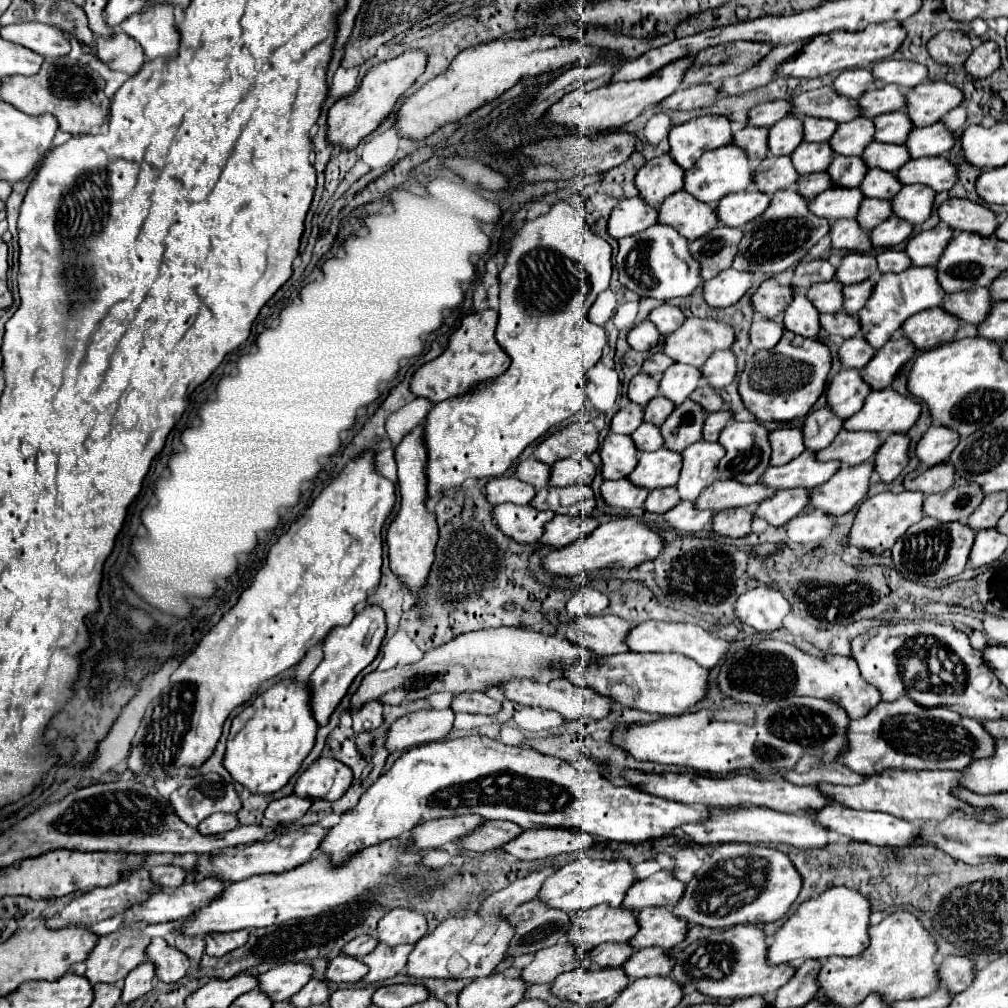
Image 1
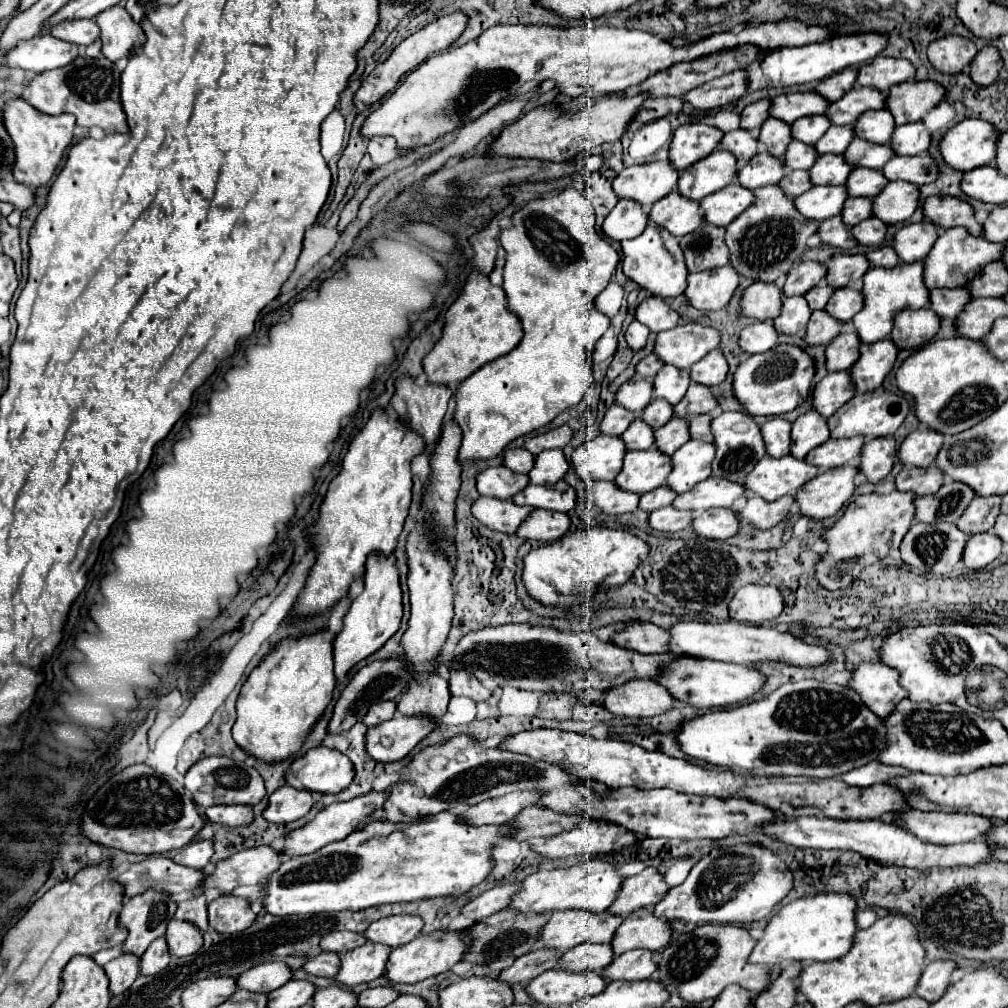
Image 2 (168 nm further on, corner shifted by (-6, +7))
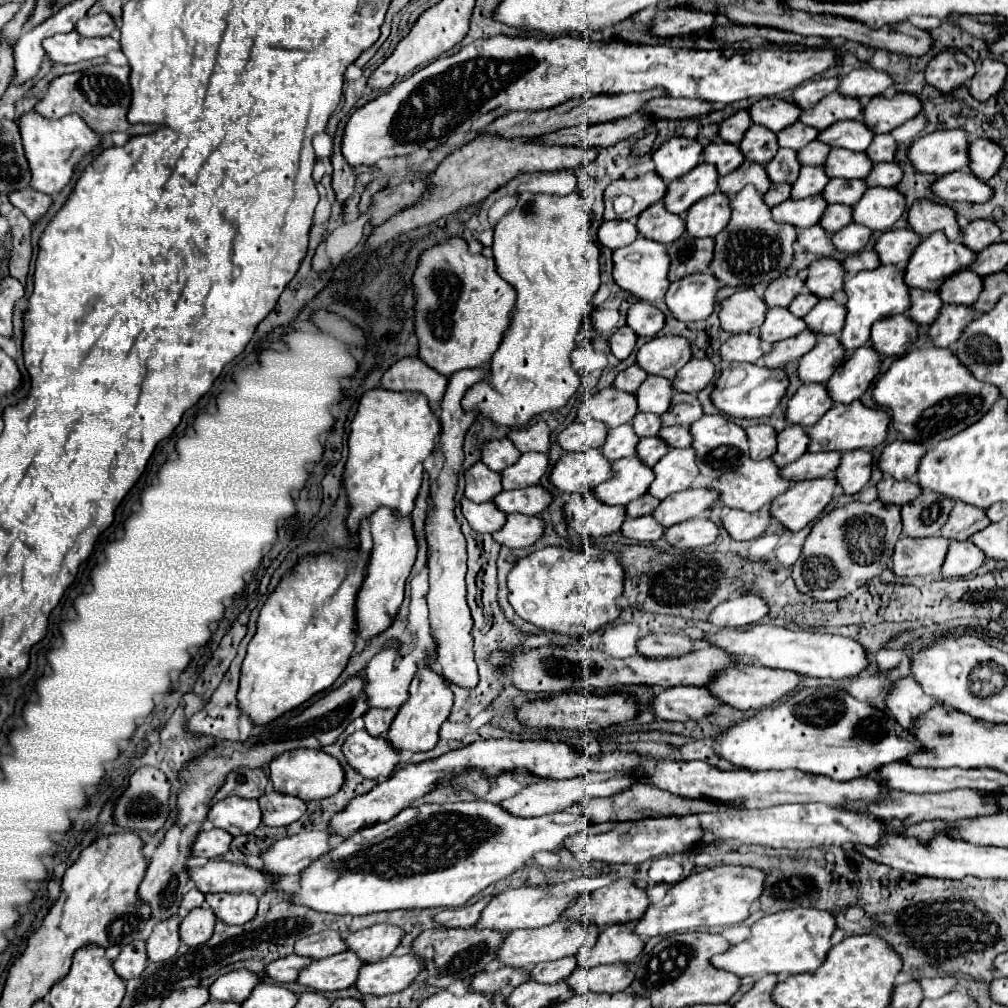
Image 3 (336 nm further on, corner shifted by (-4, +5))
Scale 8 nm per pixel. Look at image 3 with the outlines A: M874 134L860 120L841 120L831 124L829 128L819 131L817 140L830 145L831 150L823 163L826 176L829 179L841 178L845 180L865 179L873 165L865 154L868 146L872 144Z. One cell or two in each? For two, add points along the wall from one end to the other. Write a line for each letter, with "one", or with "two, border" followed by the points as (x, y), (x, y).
A: two, border (831, 148), (845, 147), (853, 151), (864, 152)

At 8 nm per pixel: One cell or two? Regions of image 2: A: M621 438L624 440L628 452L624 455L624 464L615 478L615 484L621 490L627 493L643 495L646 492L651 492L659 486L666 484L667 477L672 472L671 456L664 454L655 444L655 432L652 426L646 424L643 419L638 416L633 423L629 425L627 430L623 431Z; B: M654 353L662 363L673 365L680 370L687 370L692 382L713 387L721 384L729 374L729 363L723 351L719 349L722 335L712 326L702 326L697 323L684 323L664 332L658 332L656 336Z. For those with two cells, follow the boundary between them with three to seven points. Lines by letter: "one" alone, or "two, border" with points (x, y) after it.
A: two, border (655, 445), (647, 449), (628, 451)
B: two, border (718, 347), (715, 347), (699, 359), (689, 371)

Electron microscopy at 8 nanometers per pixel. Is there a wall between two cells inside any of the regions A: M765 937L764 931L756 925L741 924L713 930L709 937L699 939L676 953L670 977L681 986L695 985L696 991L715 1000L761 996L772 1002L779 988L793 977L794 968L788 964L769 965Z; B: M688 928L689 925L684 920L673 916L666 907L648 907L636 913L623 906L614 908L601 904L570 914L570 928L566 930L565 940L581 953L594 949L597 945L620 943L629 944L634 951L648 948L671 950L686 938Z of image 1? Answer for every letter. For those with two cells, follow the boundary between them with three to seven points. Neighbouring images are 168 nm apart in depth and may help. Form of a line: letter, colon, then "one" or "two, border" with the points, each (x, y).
A: one
B: two, border (637, 913), (635, 915), (637, 929), (627, 942)

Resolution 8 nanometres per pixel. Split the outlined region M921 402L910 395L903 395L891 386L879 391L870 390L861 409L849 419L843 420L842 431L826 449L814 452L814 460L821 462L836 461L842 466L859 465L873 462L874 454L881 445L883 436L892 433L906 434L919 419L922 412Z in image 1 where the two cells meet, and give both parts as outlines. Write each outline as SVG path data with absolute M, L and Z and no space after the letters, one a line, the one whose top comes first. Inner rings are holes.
M891 386L879 391L870 390L861 409L843 420L846 432L874 432L880 435L906 434L919 419L921 402L903 395Z
M842 429L826 449L814 452L814 460L836 461L842 466L873 462L874 454L881 445L883 435L874 432L846 432Z

